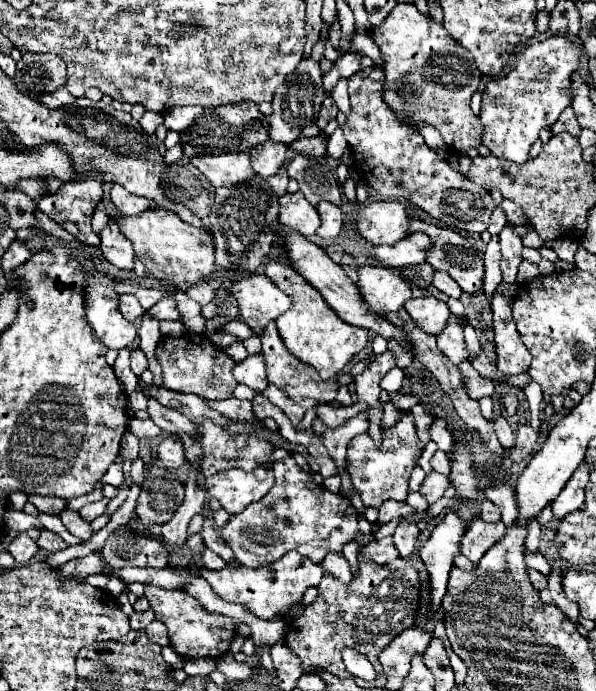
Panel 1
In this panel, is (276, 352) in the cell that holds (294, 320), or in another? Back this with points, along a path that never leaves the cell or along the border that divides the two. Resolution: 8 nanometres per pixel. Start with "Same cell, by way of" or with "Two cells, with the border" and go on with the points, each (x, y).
Two cells, with the border (275, 321), (279, 336), (281, 336), (287, 350), (290, 350), (293, 356), (296, 356), (305, 364), (314, 366), (323, 380), (337, 377)

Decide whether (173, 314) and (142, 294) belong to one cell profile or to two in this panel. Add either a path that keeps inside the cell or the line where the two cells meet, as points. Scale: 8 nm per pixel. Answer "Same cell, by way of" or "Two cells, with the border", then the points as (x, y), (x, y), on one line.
Two cells, with the border (150, 311), (150, 309), (163, 296), (166, 296), (170, 291)

